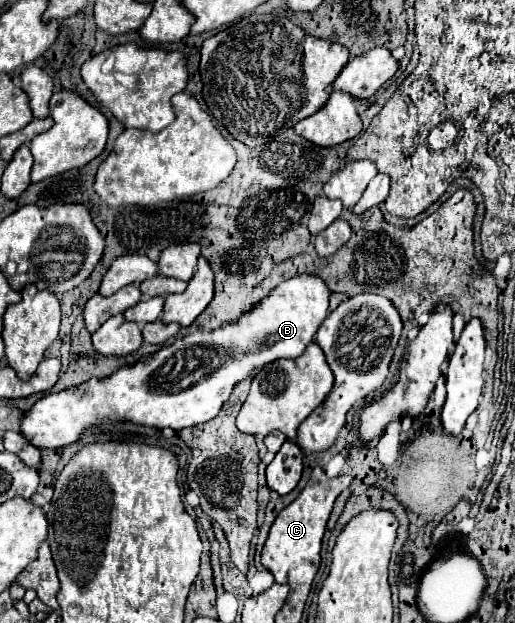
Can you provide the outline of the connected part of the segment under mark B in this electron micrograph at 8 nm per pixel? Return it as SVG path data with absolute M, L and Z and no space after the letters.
M302 274L294 276L290 280L280 282L264 300L260 300L250 312L242 316L236 324L220 326L214 332L202 332L196 330L192 334L186 334L184 338L176 340L170 346L160 348L156 354L146 356L138 360L134 366L124 366L116 370L106 380L90 378L86 384L68 388L58 394L46 394L40 398L28 412L24 412L20 420L20 434L30 440L32 446L44 450L52 448L64 448L78 440L78 436L84 430L92 430L98 422L134 422L140 426L150 428L172 428L182 430L188 426L204 424L218 416L224 402L230 398L234 386L246 378L250 378L252 370L258 370L274 360L280 358L298 358L302 356L304 348L314 340L314 334L322 320L328 316L328 298L330 290L326 288L324 280L318 276Z

